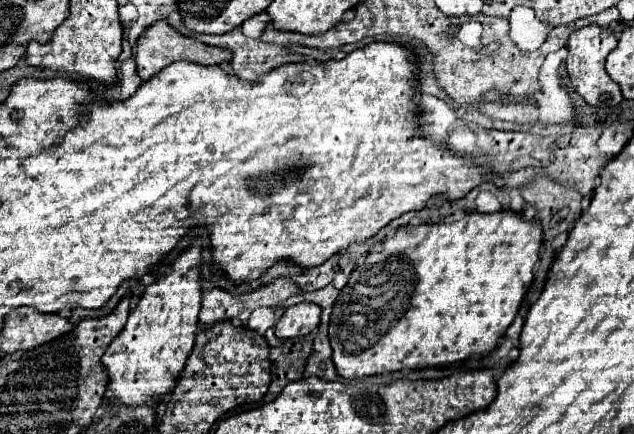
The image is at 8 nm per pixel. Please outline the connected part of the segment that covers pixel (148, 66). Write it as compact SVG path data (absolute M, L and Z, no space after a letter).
M159 20L153 26L149 26L145 30L145 34L137 40L137 72L139 72L141 80L145 82L175 60L189 60L189 62L203 64L203 66L215 66L215 64L229 62L231 60L231 50L205 46L203 42L199 42L195 38L179 34L171 24L167 24L167 20Z

